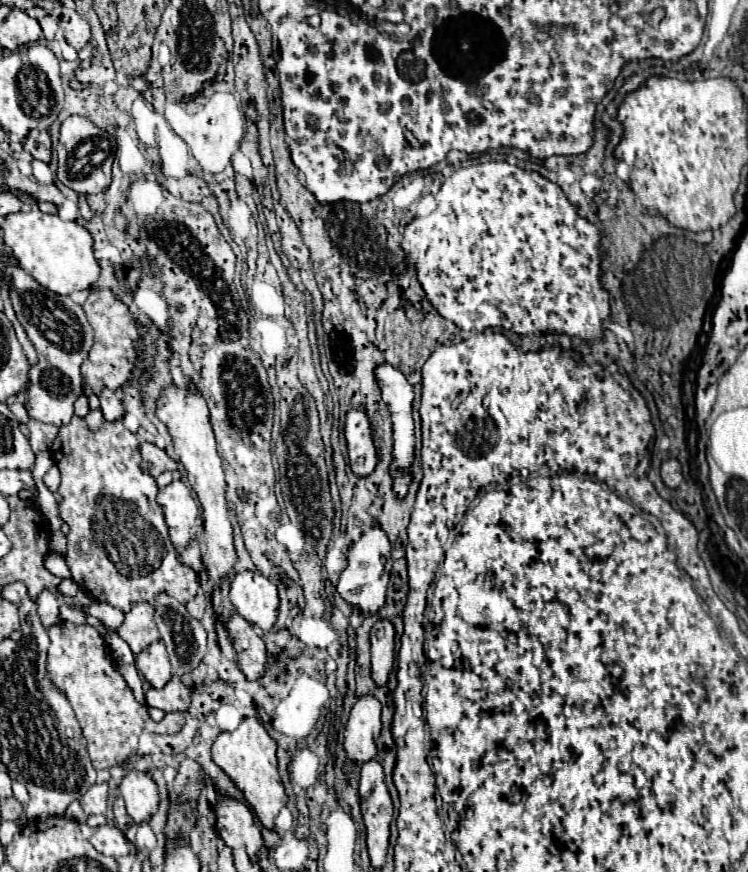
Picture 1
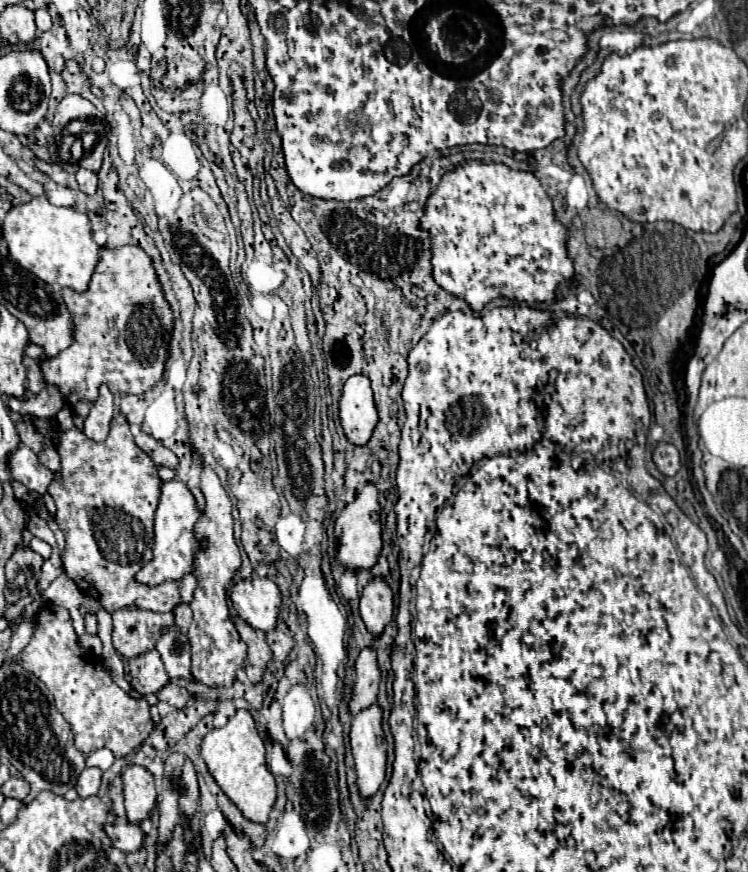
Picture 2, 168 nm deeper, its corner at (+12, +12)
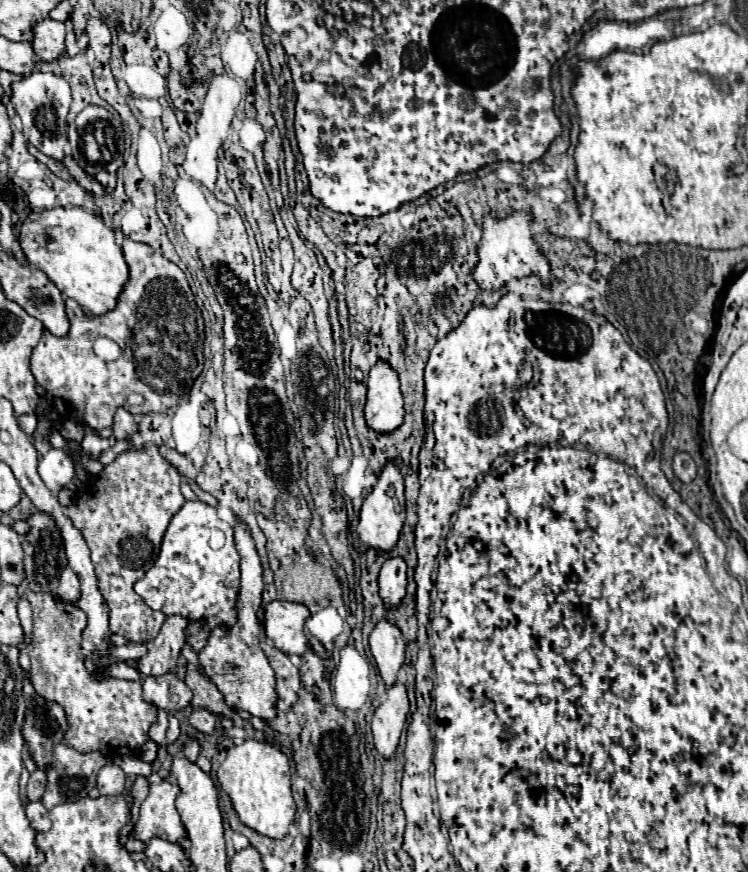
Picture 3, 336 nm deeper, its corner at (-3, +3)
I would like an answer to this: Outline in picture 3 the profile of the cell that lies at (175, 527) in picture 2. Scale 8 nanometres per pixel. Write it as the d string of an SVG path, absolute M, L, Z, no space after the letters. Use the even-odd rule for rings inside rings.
M200 500L186 502L164 534L160 554L152 570L136 582L134 590L152 608L164 614L180 614L188 620L206 622L206 630L216 624L236 622L236 596L240 584L240 556L234 546L232 526L218 518L216 508Z

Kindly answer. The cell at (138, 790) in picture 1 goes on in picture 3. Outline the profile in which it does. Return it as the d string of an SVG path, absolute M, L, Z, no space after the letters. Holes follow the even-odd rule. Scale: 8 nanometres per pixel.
M170 780L150 784L150 794L142 802L140 820L134 826L136 836L142 842L148 842L152 836L164 838L168 842L176 842L186 834L180 814L176 812L176 806L174 806L174 800L178 794L180 794L178 784Z

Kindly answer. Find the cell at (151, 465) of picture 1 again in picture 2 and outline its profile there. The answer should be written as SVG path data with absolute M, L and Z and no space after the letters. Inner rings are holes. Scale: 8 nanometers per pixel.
M139 433L135 435L135 443L157 463L157 465L163 465L163 467L169 467L169 469L175 469L179 465L179 459L173 451L169 451L167 447L163 447L157 439L153 439L151 435L147 433Z

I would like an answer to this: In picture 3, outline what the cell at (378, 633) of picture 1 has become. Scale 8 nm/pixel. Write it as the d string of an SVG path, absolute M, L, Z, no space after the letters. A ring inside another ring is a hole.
M390 558L378 576L380 598L386 608L398 608L406 596L406 562L402 558Z

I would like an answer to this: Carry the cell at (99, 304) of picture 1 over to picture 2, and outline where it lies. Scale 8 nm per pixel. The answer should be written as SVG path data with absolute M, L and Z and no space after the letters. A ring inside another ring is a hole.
M103 247L89 289L77 293L65 287L61 297L73 317L73 343L55 357L45 357L41 345L27 343L25 355L39 361L45 383L55 385L69 407L79 401L95 403L101 385L107 385L111 393L139 395L161 381L173 335L173 311L157 279L153 259L141 247Z

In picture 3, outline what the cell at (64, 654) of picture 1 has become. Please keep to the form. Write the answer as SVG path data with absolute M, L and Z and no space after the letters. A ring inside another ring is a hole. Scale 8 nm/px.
M26 590L26 598L34 610L34 632L30 646L32 684L40 696L64 706L68 732L64 742L78 752L102 752L108 758L132 756L140 752L148 740L148 728L156 722L158 710L144 702L142 684L96 676L84 666L80 654L80 634L86 626L86 614L70 602L62 602L52 594L36 594Z

